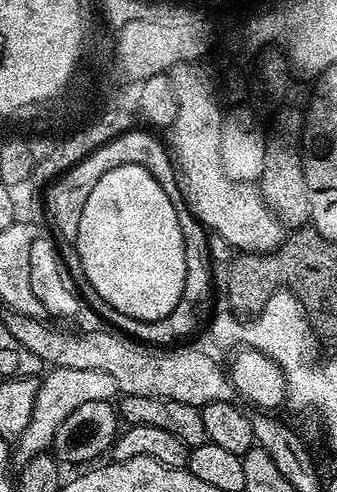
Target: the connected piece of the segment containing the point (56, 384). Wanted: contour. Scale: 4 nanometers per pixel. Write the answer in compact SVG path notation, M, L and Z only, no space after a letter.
M56 366L48 369L46 373L47 379L44 377L39 384L37 400L33 404L33 416L29 420L25 432L17 439L20 458L18 461L23 464L38 454L52 449L57 428L65 420L65 416L69 416L69 412L81 408L81 404L85 404L89 400L111 402L120 393L117 380L113 376L109 376L109 372L97 372L93 368Z

